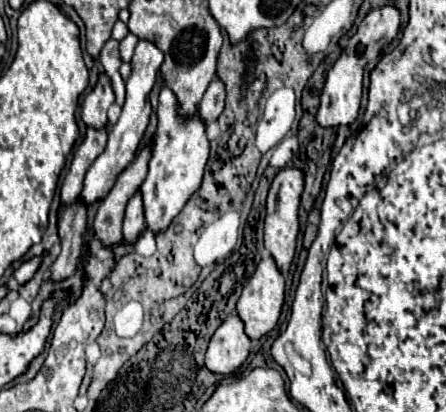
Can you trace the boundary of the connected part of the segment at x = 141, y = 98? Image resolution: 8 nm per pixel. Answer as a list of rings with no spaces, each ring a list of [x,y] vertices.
[[[140,41],[136,51],[134,51],[134,57],[132,57],[132,75],[128,77],[126,81],[126,101],[122,105],[122,115],[120,119],[114,123],[114,127],[110,129],[110,135],[108,135],[108,143],[106,143],[106,149],[102,151],[102,155],[90,165],[88,173],[86,173],[86,179],[84,179],[84,189],[82,189],[82,197],[86,197],[86,203],[94,203],[98,199],[104,199],[106,193],[112,189],[116,177],[130,165],[130,161],[134,159],[136,155],[136,149],[144,137],[144,131],[148,127],[148,121],[150,121],[150,99],[148,99],[148,93],[154,85],[154,79],[156,79],[156,73],[162,65],[164,57],[162,57],[162,51],[150,43],[150,41]]]

